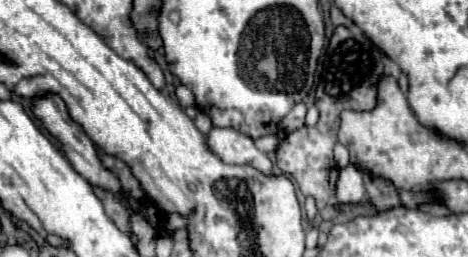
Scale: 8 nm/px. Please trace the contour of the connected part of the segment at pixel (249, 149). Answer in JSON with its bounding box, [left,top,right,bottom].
[205,127,271,175]

